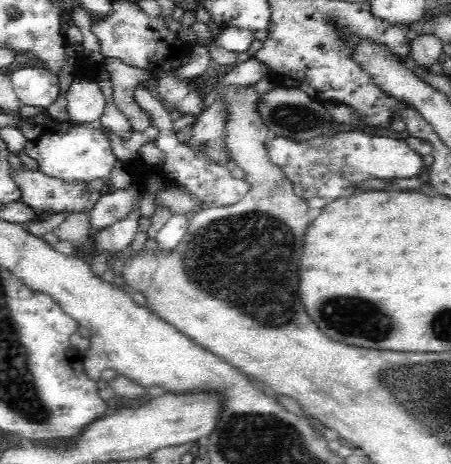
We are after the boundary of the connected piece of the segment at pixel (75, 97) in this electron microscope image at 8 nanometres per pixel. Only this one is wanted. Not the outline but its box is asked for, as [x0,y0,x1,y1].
[66,76,107,123]

